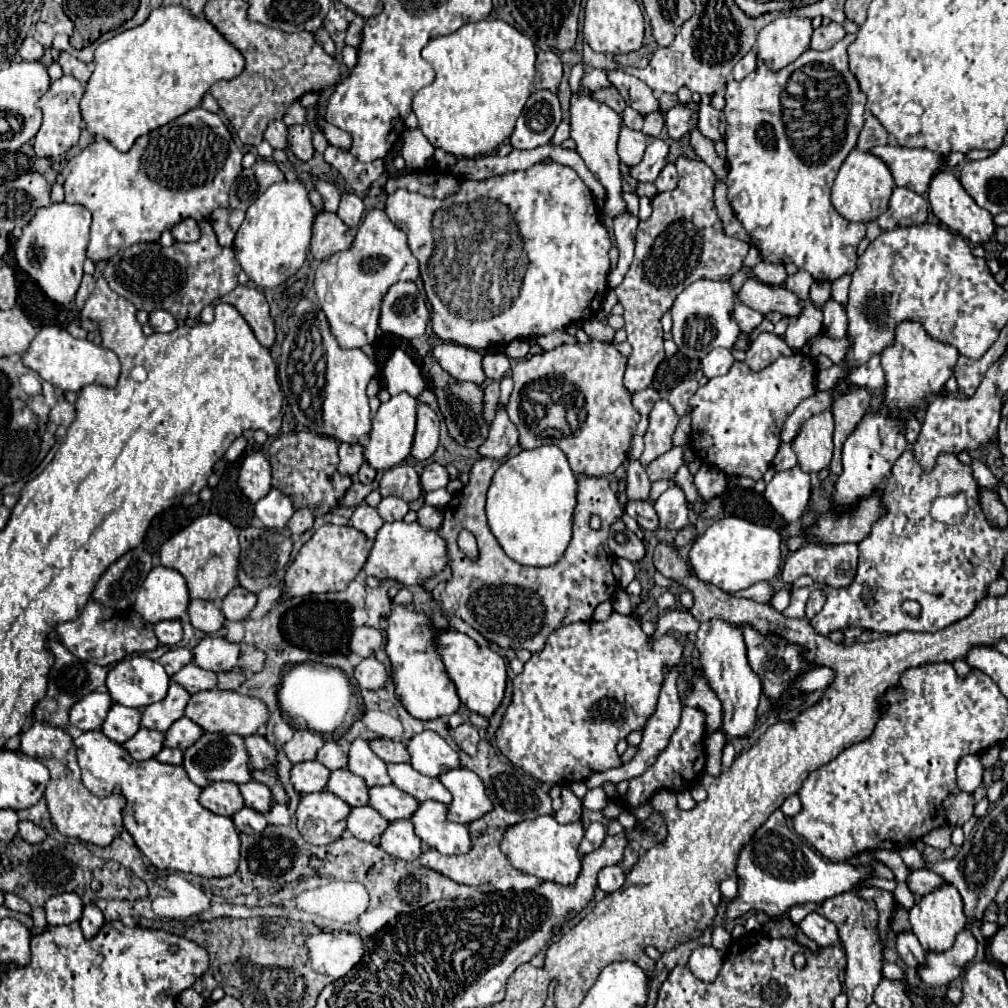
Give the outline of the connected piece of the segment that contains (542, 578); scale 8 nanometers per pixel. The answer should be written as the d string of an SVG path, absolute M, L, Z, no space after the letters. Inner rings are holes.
M493 458L477 460L469 470L469 482L443 508L443 528L439 528L437 534L447 544L451 578L435 586L433 598L441 604L445 614L461 616L469 626L473 626L481 636L497 644L501 650L527 648L529 652L539 652L553 630L573 622L589 622L595 606L613 598L615 576L611 572L613 554L607 546L607 532L609 526L621 518L623 510L617 494L611 492L605 478L581 476L577 480L573 536L559 562L543 568L517 564L503 552L485 518L485 494L499 466L501 462ZM591 514L599 514L599 530L589 528ZM461 528L475 534L479 548L477 560L471 560L459 550L457 534Z

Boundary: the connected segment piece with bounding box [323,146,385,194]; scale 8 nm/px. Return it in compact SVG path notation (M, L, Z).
M327 146L327 150L323 152L323 158L325 162L329 162L341 172L347 186L357 194L367 192L367 188L385 172L385 160L377 160L377 162L373 160L369 164L363 164L347 150L339 150L333 146Z

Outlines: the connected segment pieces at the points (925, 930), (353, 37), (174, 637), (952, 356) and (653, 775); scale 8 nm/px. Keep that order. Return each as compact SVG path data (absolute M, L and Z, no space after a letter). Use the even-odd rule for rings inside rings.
M943 880L943 884L939 888L935 888L933 892L921 896L919 902L915 902L915 906L909 910L909 922L911 922L911 930L915 932L915 936L919 938L921 946L925 950L933 950L933 952L945 952L953 946L953 940L957 936L957 932L961 932L961 928L969 928L971 933L987 950L987 940L983 937L980 927L983 922L997 922L998 914L990 910L983 913L982 920L971 920L967 922L965 914L963 914L963 904L961 904L961 896L957 892L957 888L953 884L949 884L947 880Z
M355 16L355 20L349 24L347 28L347 36L345 36L345 44L357 48L357 44L361 42L361 28L363 28L363 18L361 16Z
M163 620L163 622L157 622L153 626L155 630L155 636L161 644L165 646L175 646L181 636L183 636L183 628L181 628L181 622L179 620Z
M901 322L897 326L895 344L889 346L881 354L881 366L885 370L885 394L883 406L887 408L891 418L905 418L905 438L907 442L917 440L921 422L917 420L917 412L927 406L929 398L933 398L945 382L953 376L955 362L959 352L949 346L933 340L917 322Z
M683 706L681 722L679 722L677 730L673 732L673 736L669 738L667 748L657 754L655 762L641 776L635 776L629 780L629 790L627 790L625 798L619 798L615 802L621 804L623 808L637 808L641 804L647 804L659 790L669 790L669 792L677 794L677 792L695 788L701 782L701 774L705 768L703 738L705 738L705 712L699 708Z

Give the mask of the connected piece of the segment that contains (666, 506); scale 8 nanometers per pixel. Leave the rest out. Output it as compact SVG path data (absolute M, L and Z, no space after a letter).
M669 486L659 500L653 504L661 528L667 530L681 530L683 526L689 524L689 514L687 514L687 500L681 488Z

